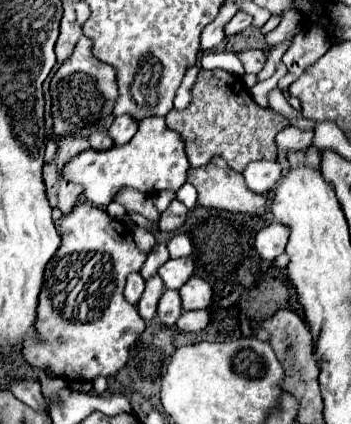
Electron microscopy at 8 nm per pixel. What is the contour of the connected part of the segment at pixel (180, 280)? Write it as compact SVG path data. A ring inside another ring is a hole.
M194 257L170 259L158 269L158 275L162 277L166 289L178 291L194 275Z

